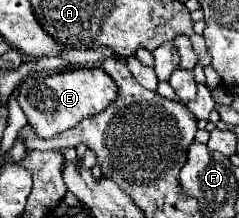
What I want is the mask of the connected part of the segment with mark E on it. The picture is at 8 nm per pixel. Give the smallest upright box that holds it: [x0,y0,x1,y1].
[18,69,118,139]

